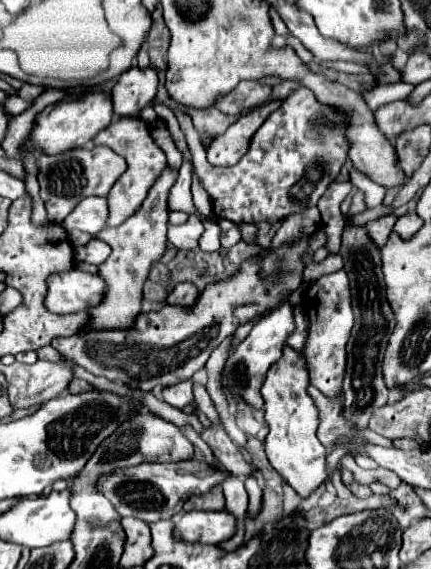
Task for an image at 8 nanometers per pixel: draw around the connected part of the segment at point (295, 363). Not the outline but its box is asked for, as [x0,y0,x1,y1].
[262,346,328,498]

